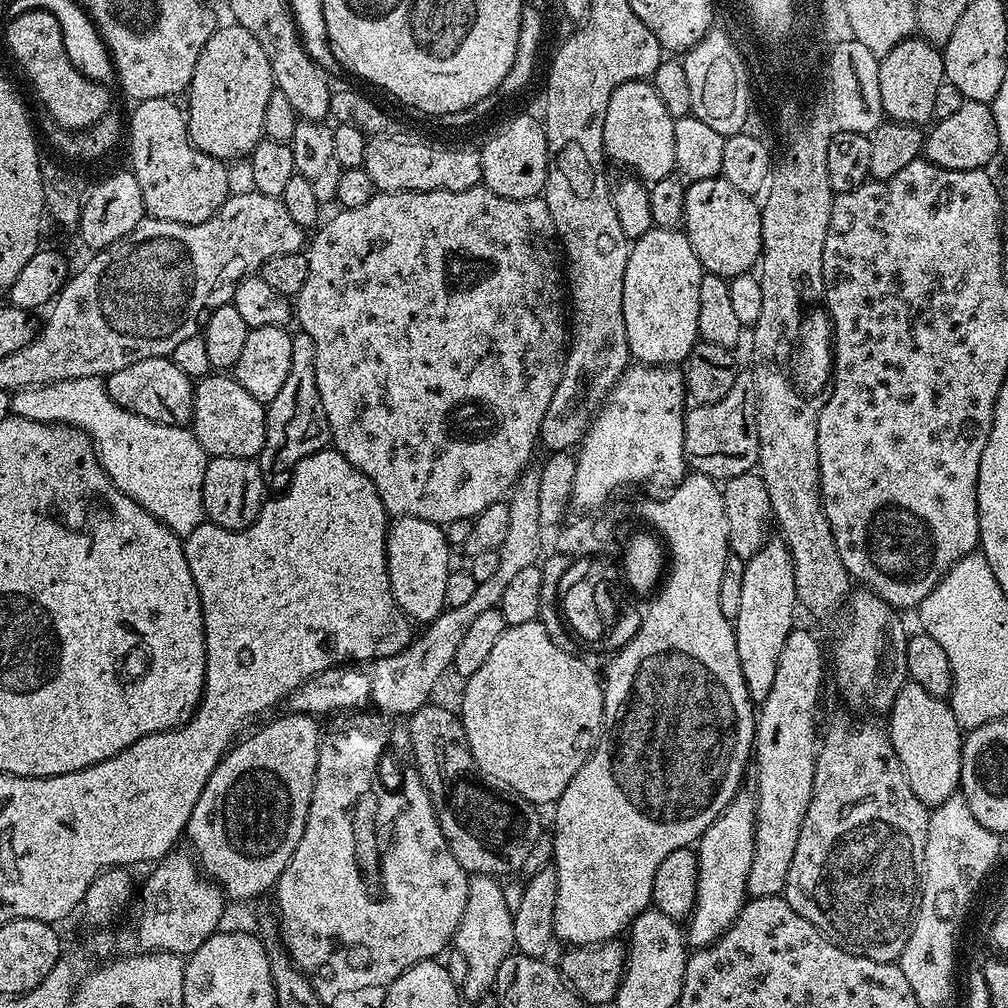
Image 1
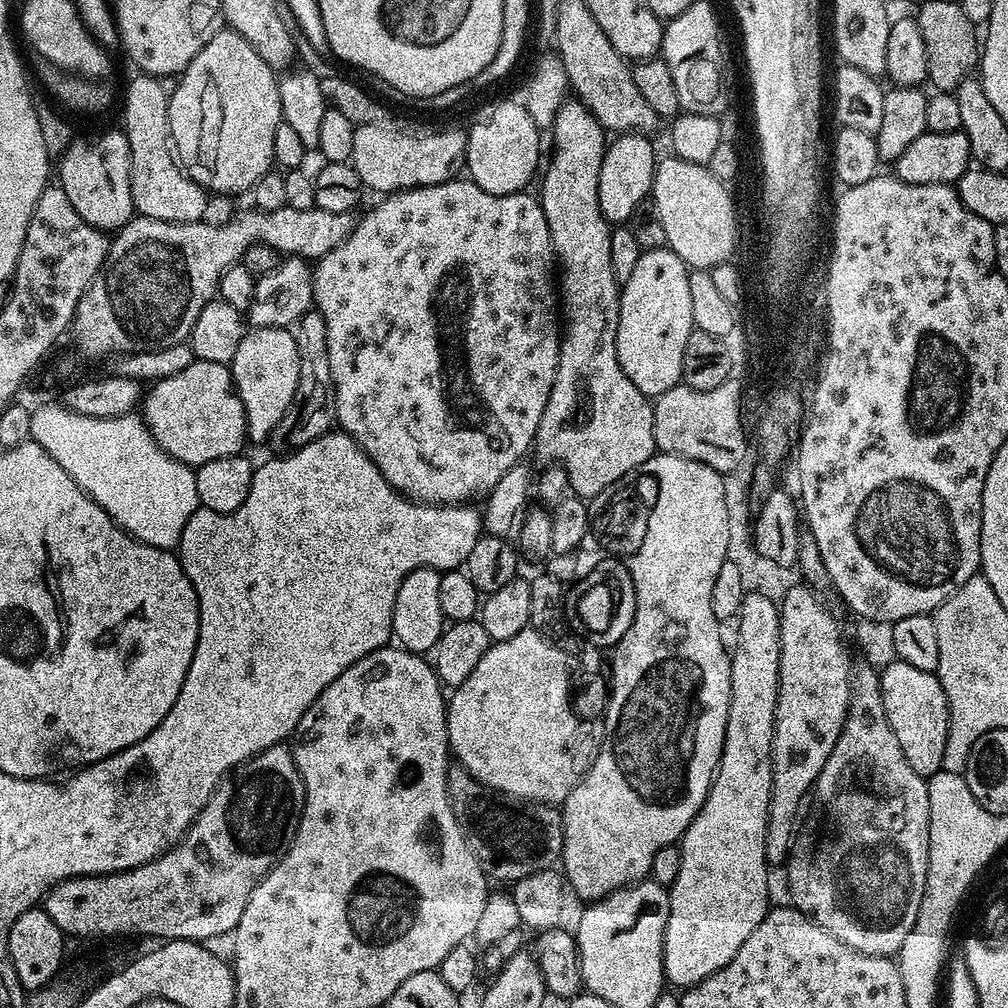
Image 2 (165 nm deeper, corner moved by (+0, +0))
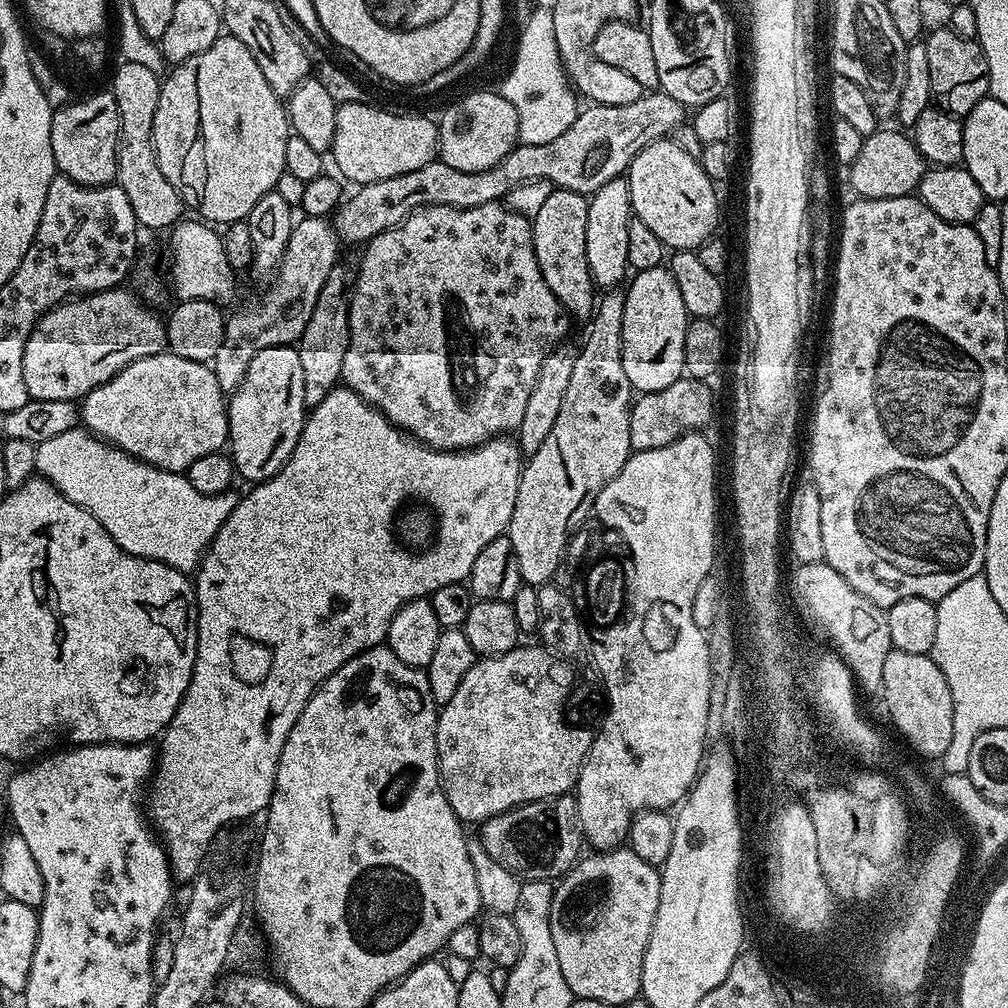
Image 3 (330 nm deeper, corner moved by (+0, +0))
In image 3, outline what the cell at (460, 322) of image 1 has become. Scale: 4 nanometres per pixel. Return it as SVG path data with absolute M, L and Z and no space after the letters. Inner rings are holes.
M504 202L483 204L473 208L454 206L430 206L412 212L398 226L378 234L363 245L364 257L360 268L355 269L350 306L350 338L346 346L346 358L342 358L343 387L356 392L367 404L372 404L391 424L404 429L424 444L437 448L439 452L459 452L465 448L476 448L488 440L503 437L511 430L519 429L522 414L530 392L538 382L542 362L565 339L570 317L558 302L558 298L546 286L542 270L538 270L538 258L534 258L532 222L523 212L515 212Z

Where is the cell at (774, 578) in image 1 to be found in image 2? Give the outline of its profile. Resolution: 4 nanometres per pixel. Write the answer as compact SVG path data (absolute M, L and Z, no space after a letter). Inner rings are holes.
M747 593L740 604L738 619L735 623L738 626L738 644L730 652L732 661L730 666L730 694L732 697L730 698L730 714L726 718L726 738L722 746L722 758L716 771L716 777L712 779L712 785L702 810L698 810L694 822L690 822L690 826L684 831L684 835L679 841L678 847L682 858L682 866L678 866L678 878L674 878L668 894L670 914L668 915L666 934L664 935L664 978L676 990L692 988L698 982L710 978L710 974L722 970L722 966L726 966L726 962L730 962L730 958L734 958L734 954L738 954L742 942L746 942L746 938L750 938L750 934L754 934L754 926L758 926L758 922L762 922L762 918L770 907L770 901L768 901L768 871L770 871L770 865L764 859L764 843L766 842L768 807L770 806L770 794L772 793L772 731L776 725L776 703L778 702L778 690L780 689L780 610L778 604L771 601L770 598L763 597L762 594Z

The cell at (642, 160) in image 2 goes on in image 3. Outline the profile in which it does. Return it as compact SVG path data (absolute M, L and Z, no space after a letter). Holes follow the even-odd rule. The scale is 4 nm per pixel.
M624 176L606 182L606 186L598 186L598 190L588 197L586 262L593 285L597 289L607 290L623 285L629 275L630 269L626 258L628 231L630 231L628 221L633 219L633 216L630 186Z

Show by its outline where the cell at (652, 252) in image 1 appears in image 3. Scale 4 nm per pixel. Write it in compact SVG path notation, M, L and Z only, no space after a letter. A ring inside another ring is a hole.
M667 267L636 272L631 280L624 293L626 314L622 314L622 366L626 366L626 378L630 378L637 393L666 390L666 386L685 375L684 347L690 323L686 302L682 302L678 282L674 282Z

